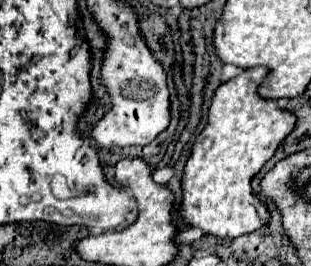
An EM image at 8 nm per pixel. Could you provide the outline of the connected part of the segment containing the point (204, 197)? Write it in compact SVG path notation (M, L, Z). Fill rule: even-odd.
M260 67L244 69L214 91L208 123L196 137L192 153L184 165L180 181L182 205L178 215L186 225L198 227L206 235L234 239L260 229L270 219L266 205L254 197L250 181L294 129L294 115L278 109L274 101L262 99L256 93L264 73L266 69Z

